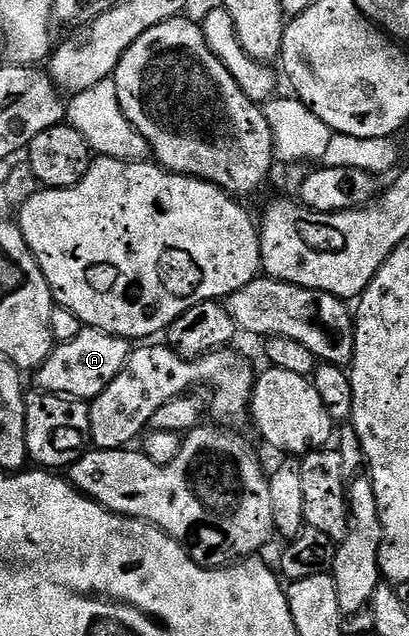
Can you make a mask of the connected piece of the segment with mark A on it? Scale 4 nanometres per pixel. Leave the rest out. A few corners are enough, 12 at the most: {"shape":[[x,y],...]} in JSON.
{"shape":[[84,327],[34,374],[44,393],[93,399],[121,375],[126,337]]}

